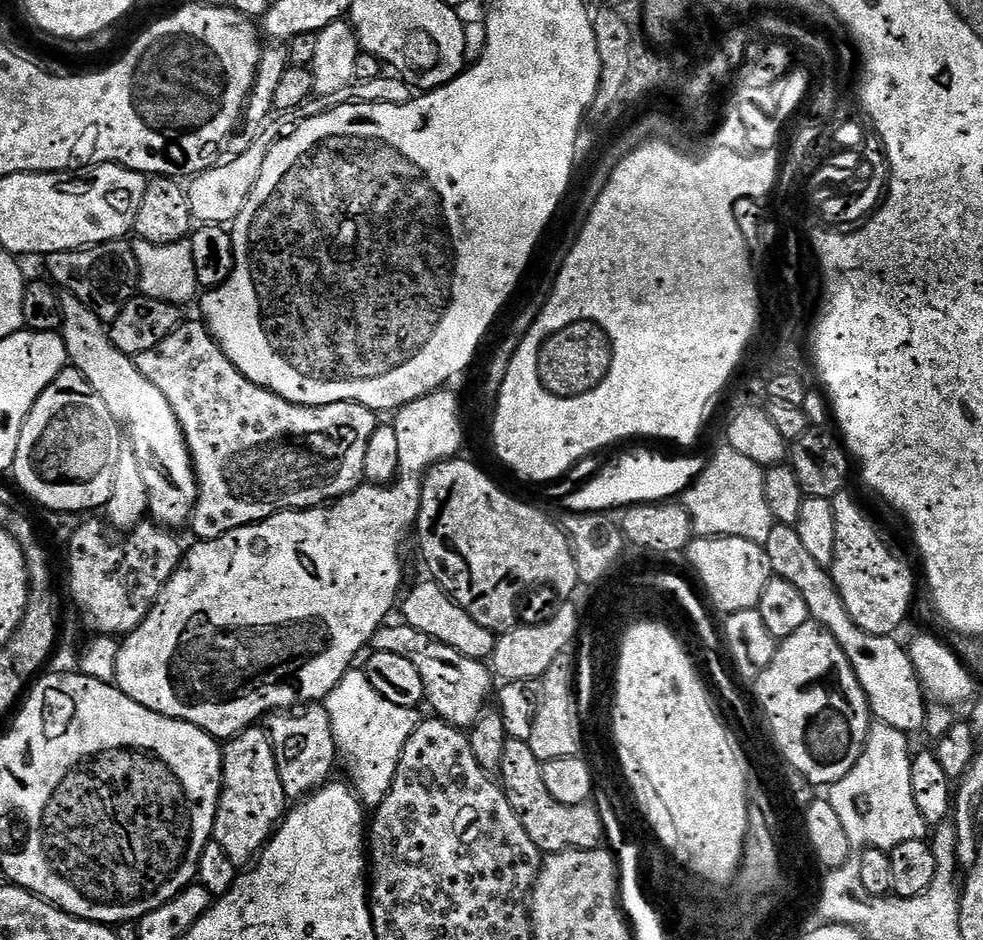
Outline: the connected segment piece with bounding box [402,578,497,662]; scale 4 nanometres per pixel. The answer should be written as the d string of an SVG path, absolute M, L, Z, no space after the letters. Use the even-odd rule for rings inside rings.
M424 578L421 584L416 584L403 597L402 608L404 604L403 623L408 624L414 630L418 630L422 634L432 637L432 639L442 642L446 646L450 646L454 650L458 650L463 656L469 656L471 660L487 661L492 655L492 651L496 648L497 637L490 630L486 630L482 626L478 626L478 622L474 622L474 618L470 618L470 614L466 610L462 610L462 606L458 606L452 600L447 592L431 578Z

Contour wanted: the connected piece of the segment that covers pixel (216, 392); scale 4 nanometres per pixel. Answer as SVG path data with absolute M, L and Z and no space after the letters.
M199 319L189 322L182 322L174 334L162 338L154 350L146 350L146 354L138 354L134 357L138 370L166 394L166 402L174 410L180 425L184 430L184 437L188 442L188 453L192 455L192 467L196 469L196 476L200 483L200 496L196 500L196 508L192 512L190 529L196 535L197 541L217 540L222 538L230 530L238 530L247 524L258 524L260 521L270 518L279 512L290 512L293 510L303 510L305 508L319 508L329 502L335 502L341 496L347 496L349 492L360 487L364 480L364 467L366 466L366 450L370 446L370 438L376 433L378 427L378 416L375 411L361 404L350 402L338 402L337 404L327 404L326 406L306 406L305 404L295 404L246 378L230 358L222 350L222 346L212 336L208 330L208 325Z

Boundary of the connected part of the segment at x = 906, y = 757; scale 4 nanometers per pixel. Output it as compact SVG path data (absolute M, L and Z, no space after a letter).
M876 726L869 731L864 752L854 770L827 789L826 799L834 806L851 843L861 848L891 850L902 842L923 840L930 825L918 814L914 790L910 786L913 753L908 752L909 737L896 728Z

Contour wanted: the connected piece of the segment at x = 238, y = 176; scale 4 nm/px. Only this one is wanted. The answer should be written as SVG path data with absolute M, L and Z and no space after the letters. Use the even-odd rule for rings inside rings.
M264 132L251 144L252 141L243 150L237 151L233 160L228 160L225 164L217 163L200 175L191 177L186 191L193 221L200 224L228 226L238 218L242 206L246 206L250 198L250 190L254 190L254 182L258 174L264 170L264 163L270 155L272 142L269 134Z

